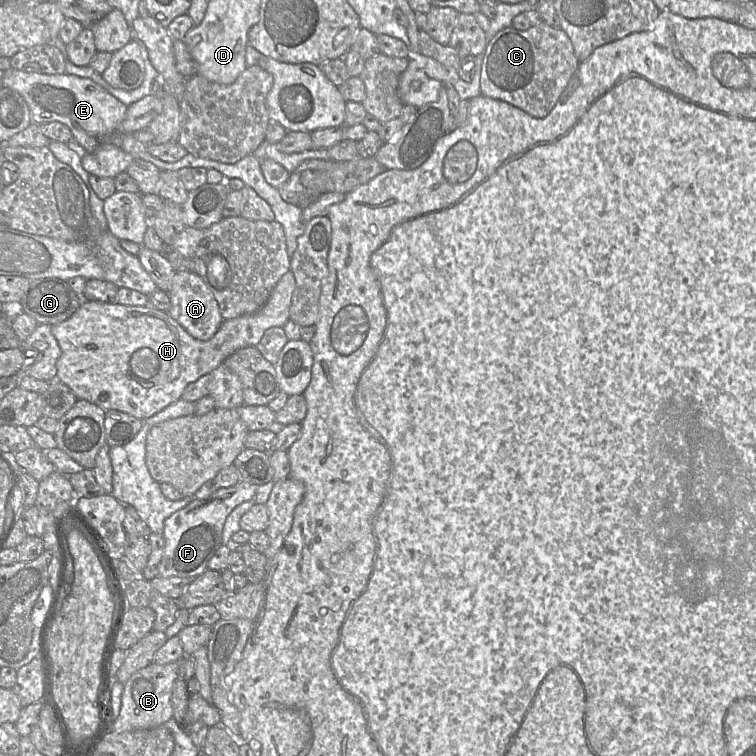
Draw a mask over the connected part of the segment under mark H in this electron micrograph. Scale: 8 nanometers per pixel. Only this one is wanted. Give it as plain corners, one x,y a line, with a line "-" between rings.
291,270
286,272
278,281
273,291
271,292
268,300
264,306
255,313
243,315
237,318
224,320
215,333
215,335
206,341
198,340
192,337
176,320
174,320
168,312
160,311
156,308
147,306
127,306
118,303
103,303
99,301
83,301
76,312
68,318
66,321
53,325
51,327
52,334
58,341
61,349
61,356
59,357
56,368
57,368
57,379
67,385
75,394
77,399
87,400
97,406
103,408
105,411
108,410
119,410
128,413
141,420
147,419
170,404
179,400
186,386
205,374
211,373
219,365
223,364
224,361
232,355
234,352
241,348
254,346
256,347
261,340
264,332
271,327
282,327
290,319
290,307
292,303
292,294
295,289
295,278

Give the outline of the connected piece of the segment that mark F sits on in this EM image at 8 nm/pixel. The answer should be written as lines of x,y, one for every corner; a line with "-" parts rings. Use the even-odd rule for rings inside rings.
248,482
220,488
206,499
195,499
176,511
164,522
165,548
158,566
158,577
184,577
194,579
208,570
209,560
223,544
223,529
228,515
238,505
252,500
258,486

